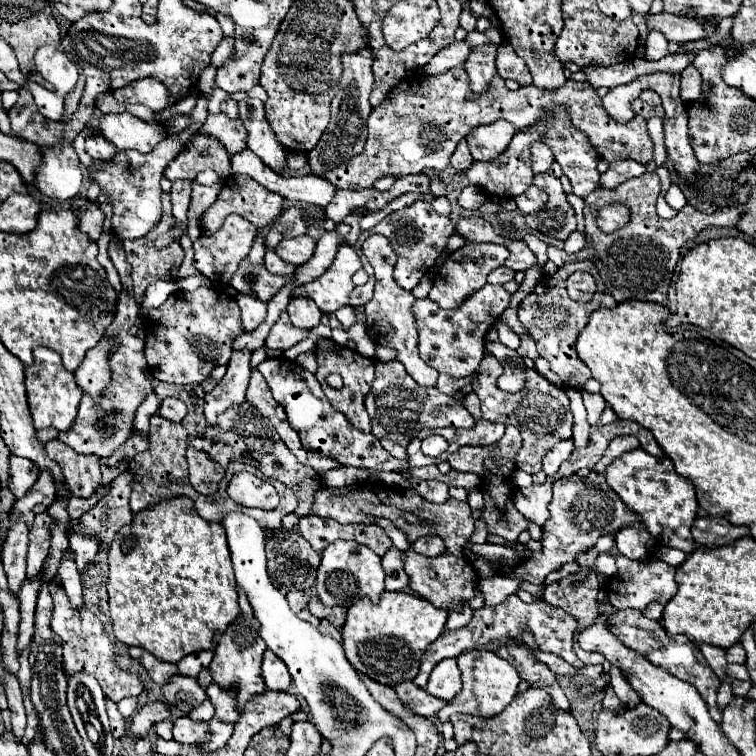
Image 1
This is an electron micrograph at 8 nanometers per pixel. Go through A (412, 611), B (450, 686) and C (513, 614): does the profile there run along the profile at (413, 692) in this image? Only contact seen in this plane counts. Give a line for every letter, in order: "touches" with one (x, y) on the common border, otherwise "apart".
A: touches (402, 681)
B: touches (435, 696)
C: touches (417, 685)

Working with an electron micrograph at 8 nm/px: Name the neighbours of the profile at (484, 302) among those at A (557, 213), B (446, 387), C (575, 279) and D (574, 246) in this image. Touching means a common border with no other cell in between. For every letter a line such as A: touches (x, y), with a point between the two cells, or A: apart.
A: apart
B: touches (456, 377)
C: apart
D: apart

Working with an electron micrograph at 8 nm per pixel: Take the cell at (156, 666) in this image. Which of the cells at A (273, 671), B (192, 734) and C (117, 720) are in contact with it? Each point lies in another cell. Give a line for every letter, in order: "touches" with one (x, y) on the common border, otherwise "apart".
A: apart
B: apart
C: apart

